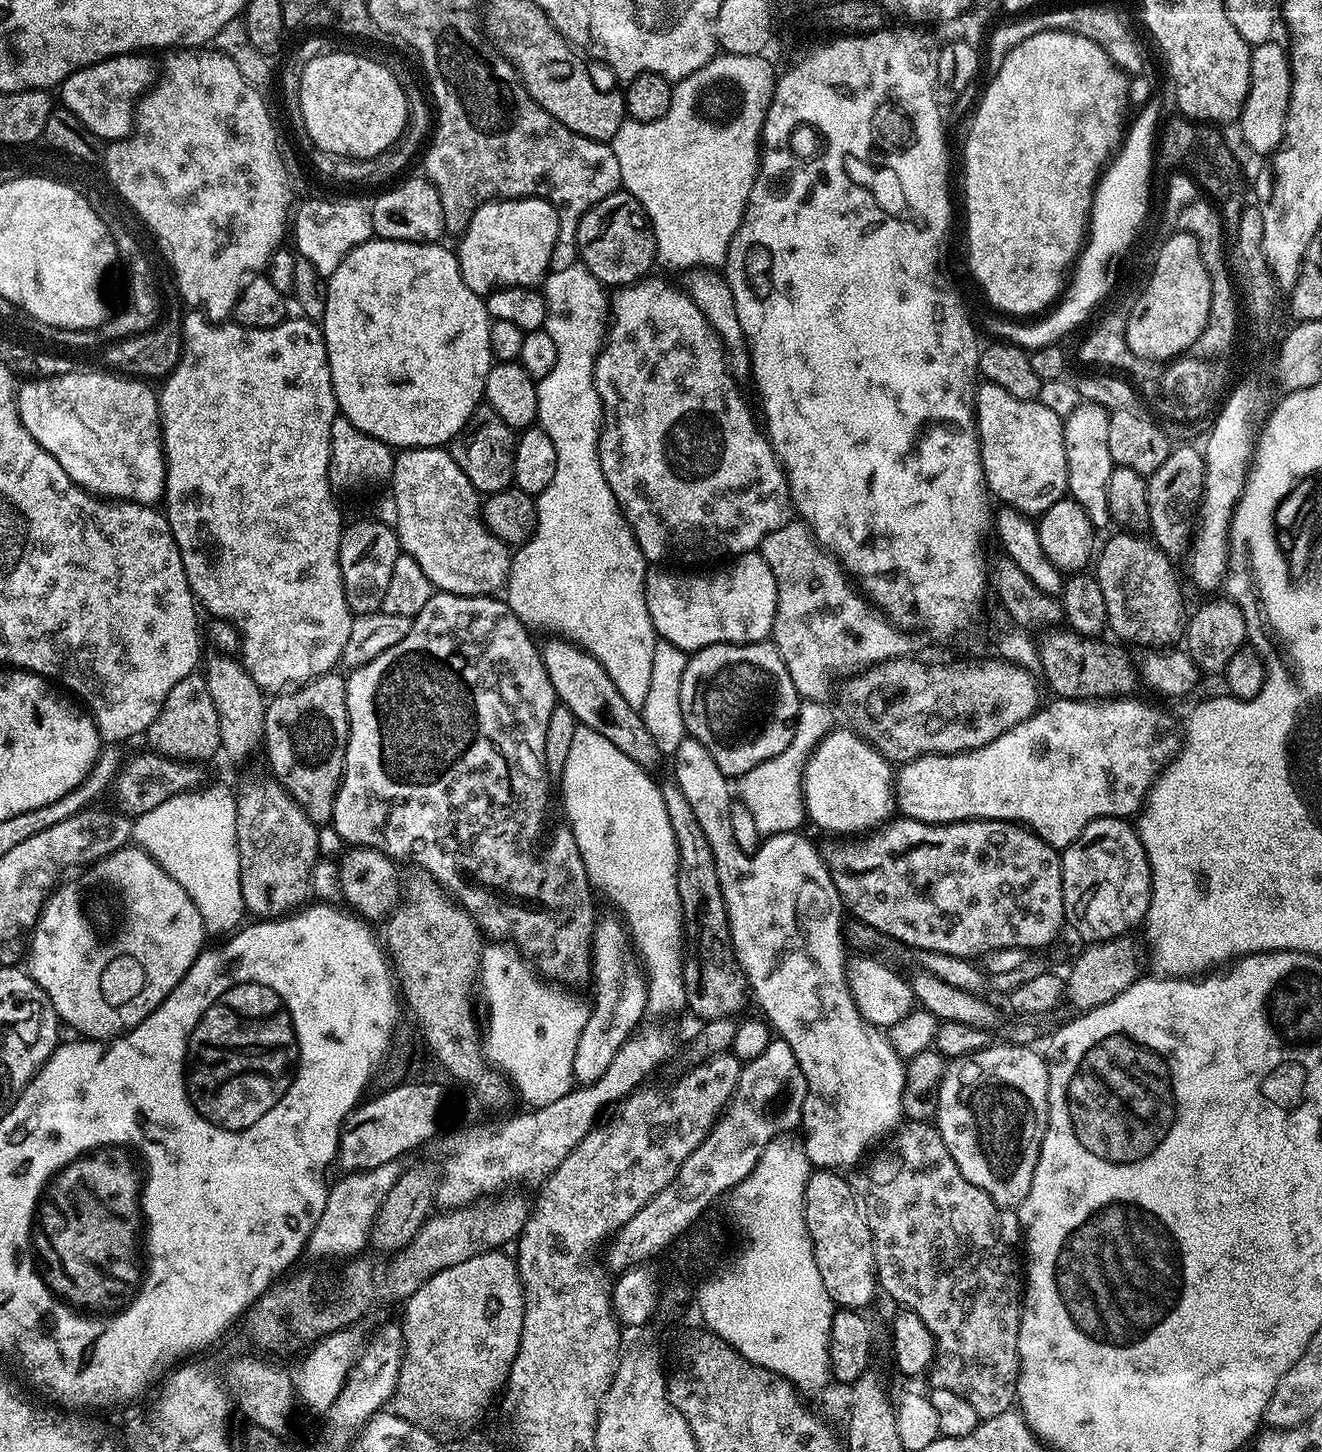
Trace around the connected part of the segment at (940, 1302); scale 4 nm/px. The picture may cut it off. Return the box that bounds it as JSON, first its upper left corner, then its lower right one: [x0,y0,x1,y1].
[854,1120,1022,1420]

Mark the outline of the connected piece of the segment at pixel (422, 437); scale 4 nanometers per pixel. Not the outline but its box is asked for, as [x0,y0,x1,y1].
[322,238,493,450]

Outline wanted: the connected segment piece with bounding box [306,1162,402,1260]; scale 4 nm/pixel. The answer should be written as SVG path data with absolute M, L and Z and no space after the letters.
M393 1162L341 1175L341 1180L328 1189L326 1210L322 1210L322 1218L318 1218L310 1234L307 1255L325 1256L328 1260L359 1257L359 1252L369 1247L374 1218L401 1171L401 1165Z

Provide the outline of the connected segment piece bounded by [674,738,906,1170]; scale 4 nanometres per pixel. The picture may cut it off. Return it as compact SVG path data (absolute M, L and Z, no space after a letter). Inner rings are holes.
M684 738L675 748L674 779L682 794L686 794L686 802L690 802L694 818L698 818L698 826L702 826L702 834L706 834L706 842L710 842L718 882L728 901L728 929L732 931L736 961L744 970L755 1003L757 1000L764 1011L761 1012L763 1019L775 1029L779 1039L794 1050L794 1058L798 1058L798 1066L802 1066L802 1074L806 1078L808 1093L806 1102L802 1102L800 1123L808 1160L820 1170L845 1170L856 1163L884 1131L887 1133L901 1119L900 1102L906 1067L902 1057L893 1050L887 1035L862 1018L850 994L844 956L846 941L842 931L846 909L823 855L806 837L800 836L799 831L787 833L788 860L772 860L768 868L764 864L755 864L752 861L755 859L743 852L734 838L734 792L729 777L724 775L718 762L710 758L710 750L706 750L702 742ZM803 916L812 916L812 920L806 921L800 928Z

